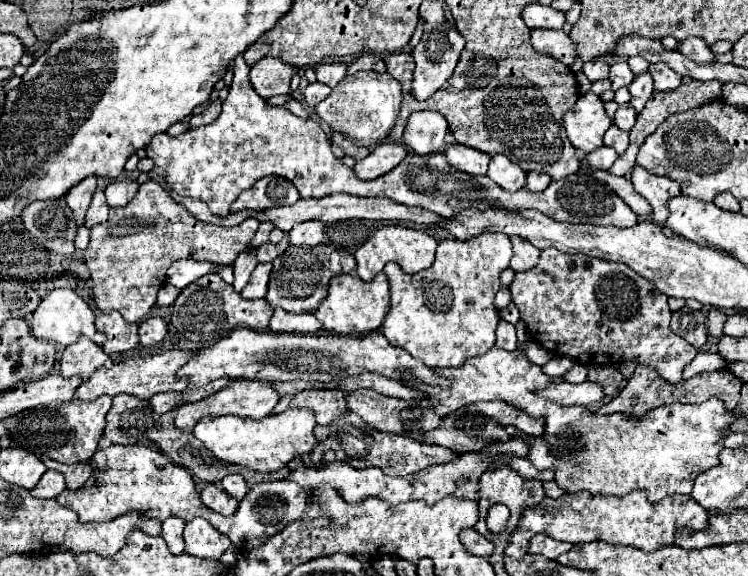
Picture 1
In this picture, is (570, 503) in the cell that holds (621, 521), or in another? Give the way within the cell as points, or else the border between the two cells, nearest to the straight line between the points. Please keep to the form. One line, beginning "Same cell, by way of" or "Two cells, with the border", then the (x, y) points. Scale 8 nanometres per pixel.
Same cell, by way of (595, 502)

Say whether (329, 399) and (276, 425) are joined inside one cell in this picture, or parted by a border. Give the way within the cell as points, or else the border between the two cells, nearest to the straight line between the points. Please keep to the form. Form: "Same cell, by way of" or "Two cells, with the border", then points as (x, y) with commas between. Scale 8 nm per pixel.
Two cells, with the border (270, 415), (277, 415), (293, 408), (309, 409), (313, 411), (313, 414), (315, 415), (315, 420), (317, 421), (317, 425)

